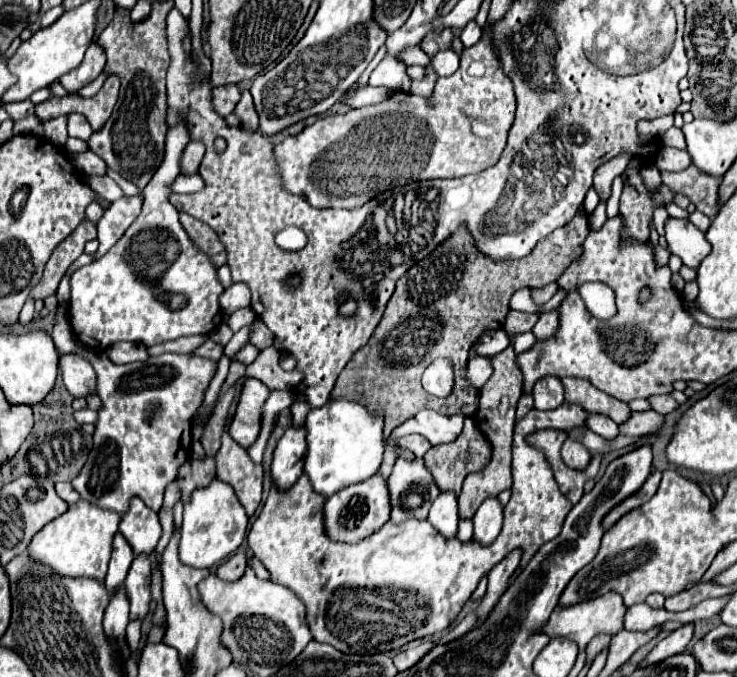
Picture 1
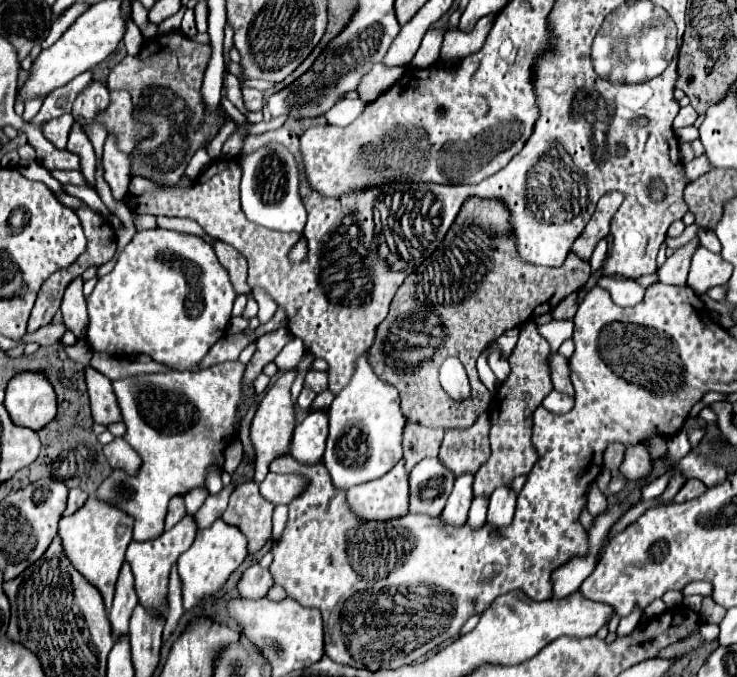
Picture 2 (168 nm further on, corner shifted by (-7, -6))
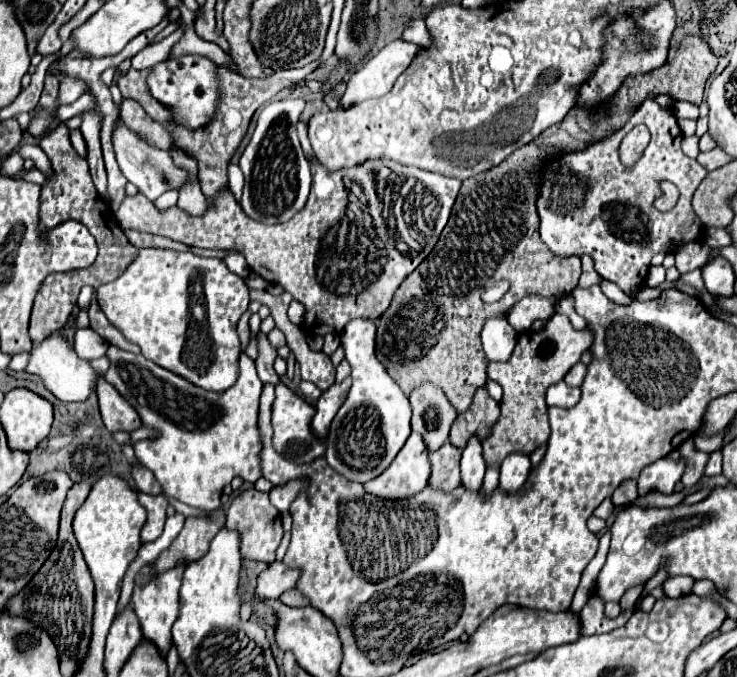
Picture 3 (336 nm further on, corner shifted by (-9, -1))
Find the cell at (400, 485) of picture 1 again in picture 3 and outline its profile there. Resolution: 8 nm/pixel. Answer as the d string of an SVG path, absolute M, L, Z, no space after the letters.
M447 442L443 448L435 450L429 454L431 460L431 478L429 478L429 486L451 492L453 488L457 488L461 484L461 474L459 474L459 458L461 458L461 450L451 446L451 442Z

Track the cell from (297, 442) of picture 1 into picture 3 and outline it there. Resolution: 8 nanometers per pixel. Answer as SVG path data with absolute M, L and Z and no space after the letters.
M347 376L341 384L333 384L327 392L321 394L321 398L317 400L317 414L313 418L313 432L319 438L325 438L331 420L335 418L339 406L345 402L345 396L351 388L351 378Z

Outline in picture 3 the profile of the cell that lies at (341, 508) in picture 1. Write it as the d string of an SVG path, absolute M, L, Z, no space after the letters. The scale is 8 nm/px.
M411 432L395 462L383 474L379 474L379 478L367 482L365 490L381 498L405 498L423 490L429 474L429 450L423 438Z

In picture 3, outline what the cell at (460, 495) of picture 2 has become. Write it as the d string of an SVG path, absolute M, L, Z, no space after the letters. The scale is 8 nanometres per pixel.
M471 438L461 456L461 478L467 490L479 490L485 476L485 460L481 454L481 440Z

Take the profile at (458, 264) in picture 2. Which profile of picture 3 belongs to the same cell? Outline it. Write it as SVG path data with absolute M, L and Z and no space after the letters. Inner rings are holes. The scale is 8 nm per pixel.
M689 34L681 40L675 58L659 66L659 70L627 76L623 86L611 96L611 102L603 104L603 110L595 110L591 116L591 110L575 106L563 122L547 128L535 142L515 150L499 166L463 180L439 242L397 288L391 306L381 314L377 324L377 358L405 394L411 394L423 382L433 382L443 388L459 414L471 406L475 390L487 382L485 370L489 360L483 354L479 336L485 320L495 314L507 314L527 294L541 294L543 298L559 302L577 286L581 276L581 260L577 256L559 258L539 238L535 198L539 196L539 182L547 162L559 158L559 154L567 154L567 150L583 150L583 146L607 138L649 96L665 94L701 106L705 82L715 66L717 58L707 42ZM499 280L511 282L509 292L499 302L481 302L483 284L495 284Z

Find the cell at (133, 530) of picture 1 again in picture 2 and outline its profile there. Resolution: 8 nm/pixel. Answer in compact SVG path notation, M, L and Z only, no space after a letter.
M185 515L171 531L163 531L159 537L149 541L131 541L127 547L127 563L133 569L135 575L135 591L139 597L139 603L147 609L155 609L159 615L163 615L163 601L167 597L167 581L171 565L177 561L177 557L187 551L195 539L197 523L193 515Z

